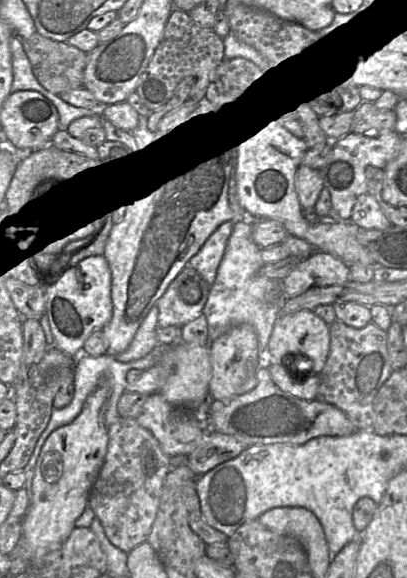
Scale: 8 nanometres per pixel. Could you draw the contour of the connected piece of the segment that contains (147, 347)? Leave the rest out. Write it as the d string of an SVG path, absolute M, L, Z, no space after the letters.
M154 304L137 329L128 348L115 356L118 361L126 363L143 358L158 345L156 336L158 313L158 306Z

